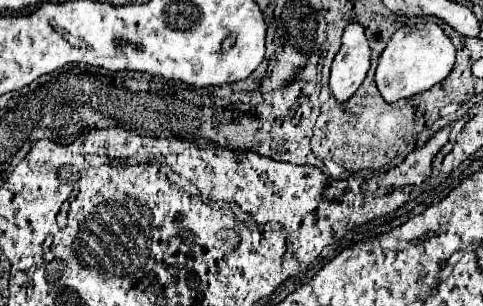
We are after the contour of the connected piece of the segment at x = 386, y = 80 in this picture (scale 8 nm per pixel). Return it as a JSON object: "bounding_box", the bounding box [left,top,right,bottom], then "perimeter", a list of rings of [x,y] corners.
{"bounding_box":[376,24,456,102],"perimeter":[[[416,24],[400,28],[384,48],[378,68],[376,68],[376,86],[386,102],[398,102],[412,98],[420,92],[430,90],[434,84],[442,82],[454,68],[456,48],[450,38],[442,32],[438,24]]]}

